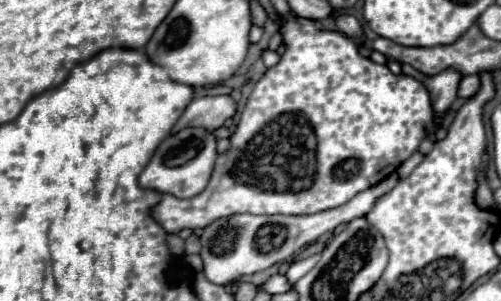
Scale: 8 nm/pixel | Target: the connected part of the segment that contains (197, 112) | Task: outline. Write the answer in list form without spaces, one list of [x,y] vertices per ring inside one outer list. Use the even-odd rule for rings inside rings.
[[[217,95],[217,97],[195,97],[177,125],[173,133],[183,127],[205,127],[209,131],[219,129],[227,119],[233,119],[237,113],[237,101],[231,95]],[[201,99],[201,101],[197,101]]]

